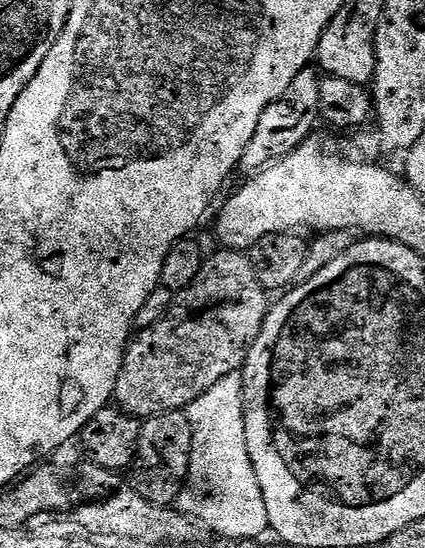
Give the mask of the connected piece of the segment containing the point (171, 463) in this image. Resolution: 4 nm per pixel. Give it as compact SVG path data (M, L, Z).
M183 410L154 414L139 428L139 447L135 453L135 464L129 471L131 485L145 496L145 500L158 506L178 503L179 493L187 485L192 448L193 428Z

